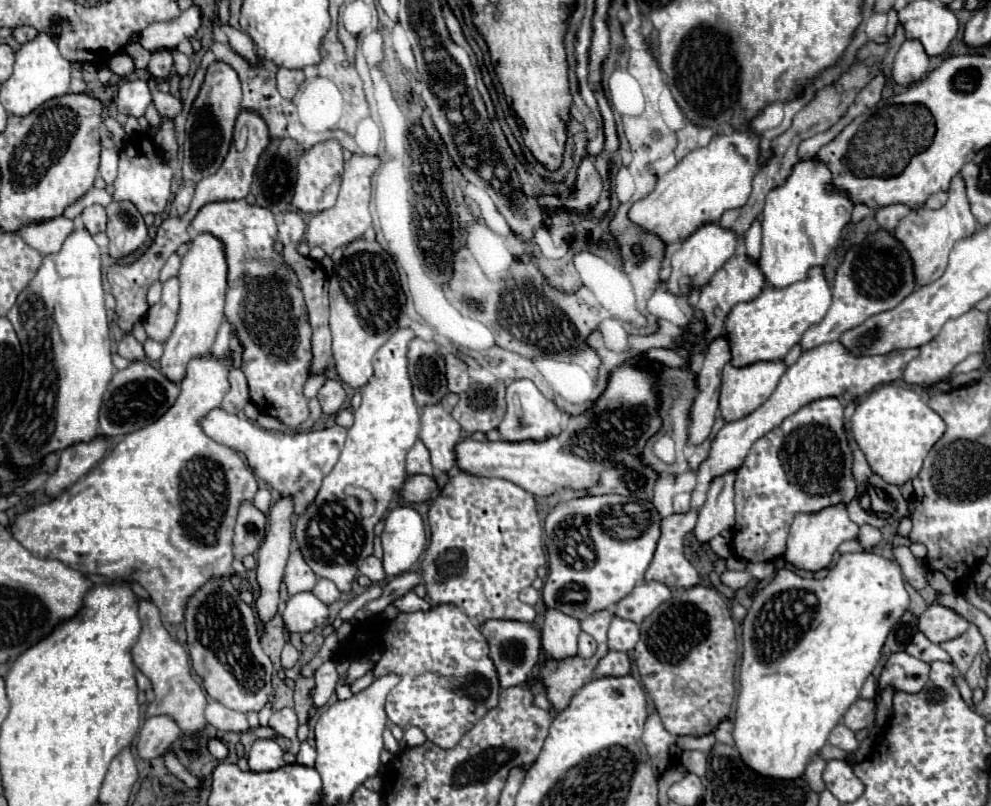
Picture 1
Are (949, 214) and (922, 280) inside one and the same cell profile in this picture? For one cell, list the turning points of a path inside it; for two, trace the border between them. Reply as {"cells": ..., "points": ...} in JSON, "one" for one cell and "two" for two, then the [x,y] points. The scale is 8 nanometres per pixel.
{"cells":"one","points":[[939,247]]}

